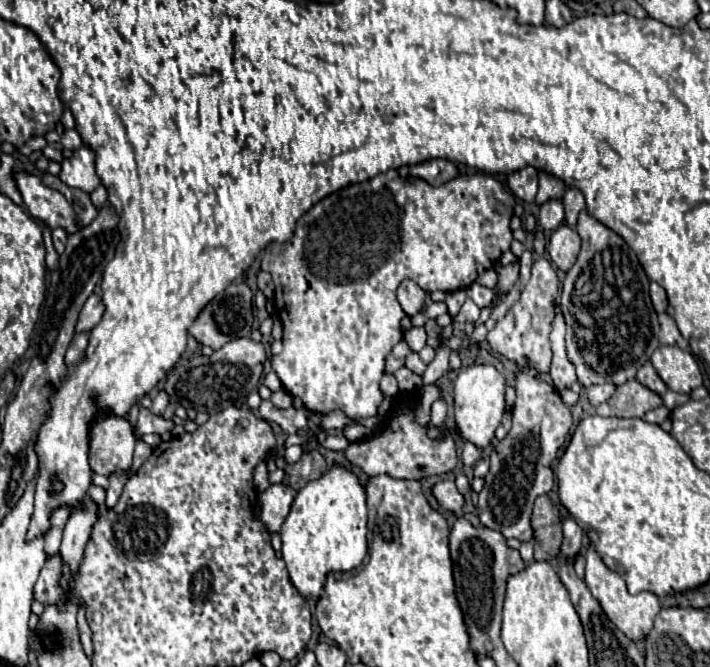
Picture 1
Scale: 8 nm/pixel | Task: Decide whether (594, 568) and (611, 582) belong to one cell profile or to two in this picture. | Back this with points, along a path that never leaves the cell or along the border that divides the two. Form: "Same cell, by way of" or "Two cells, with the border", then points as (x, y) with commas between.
Same cell, by way of (604, 577)

